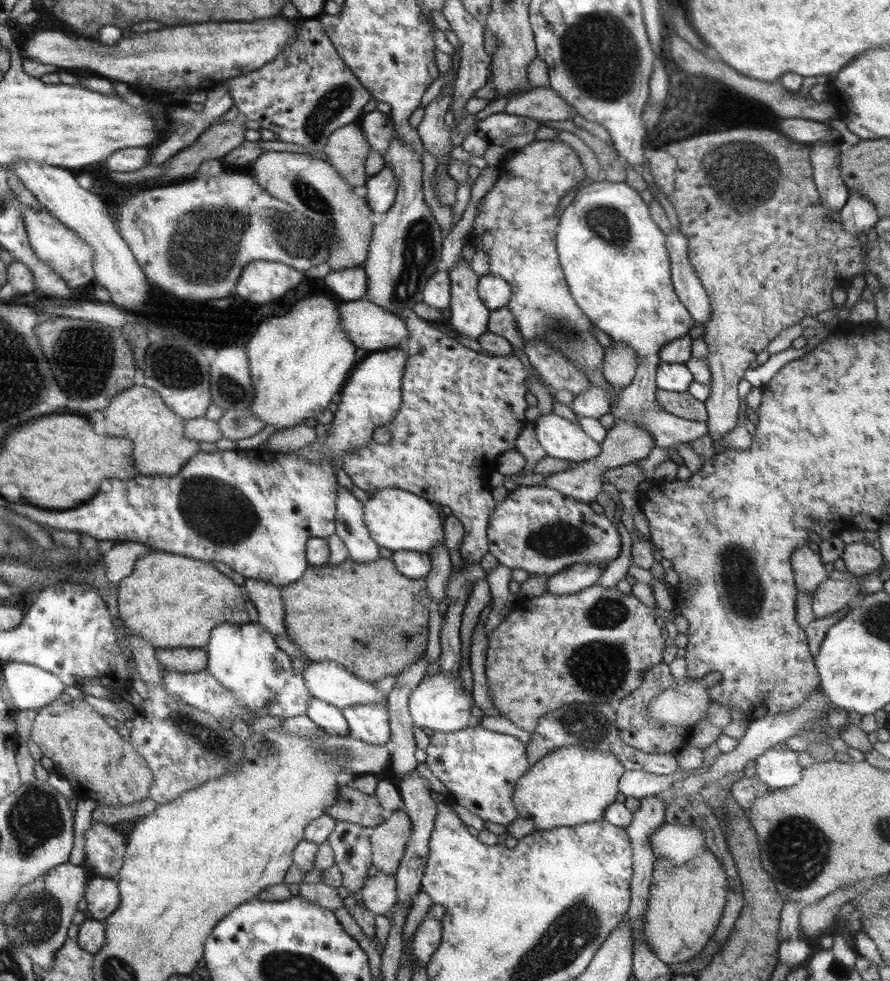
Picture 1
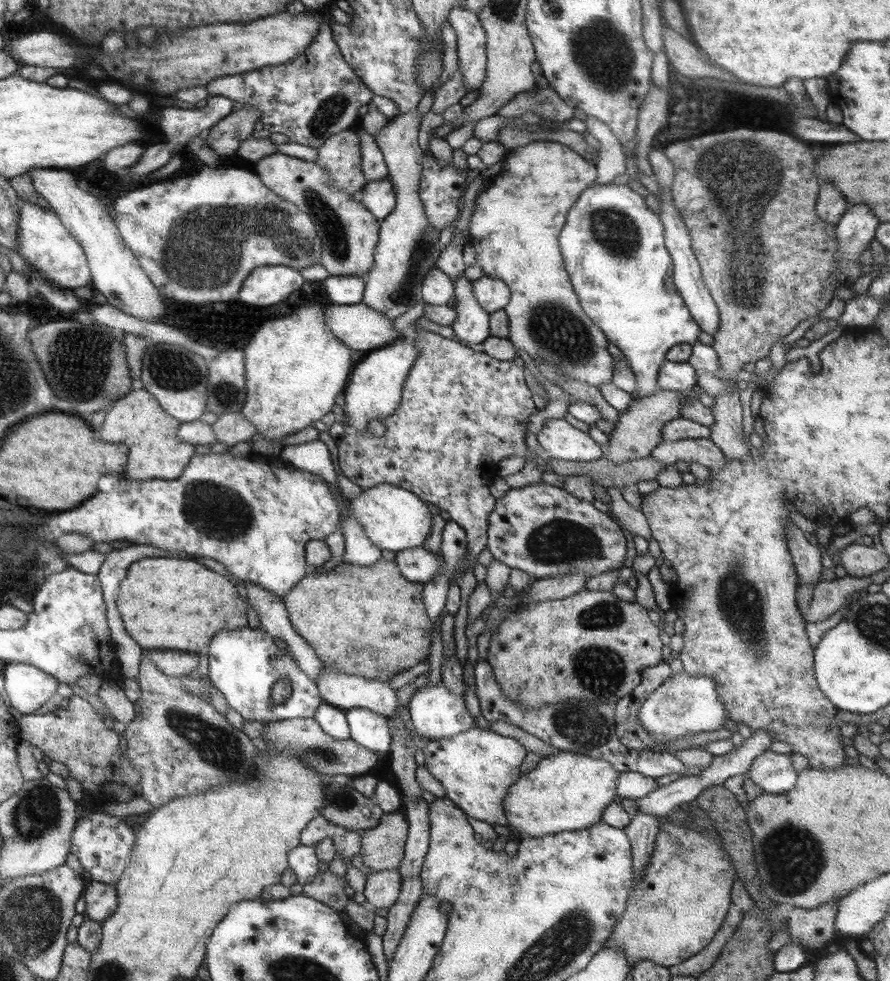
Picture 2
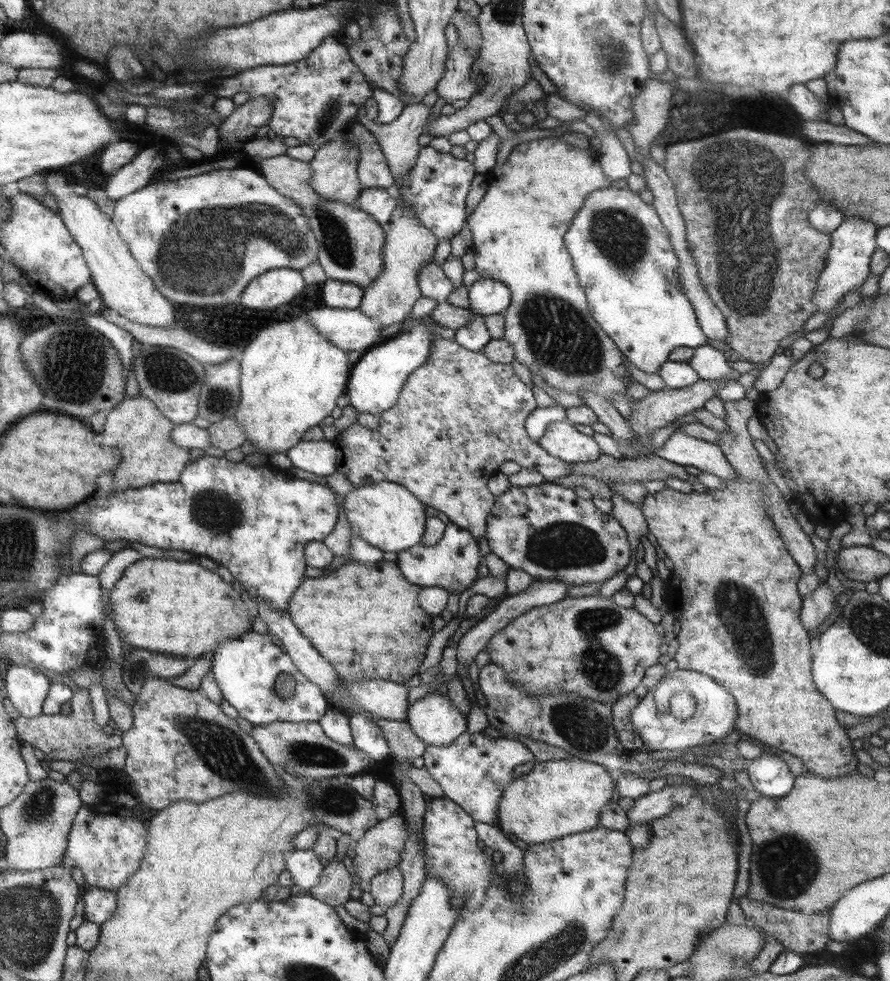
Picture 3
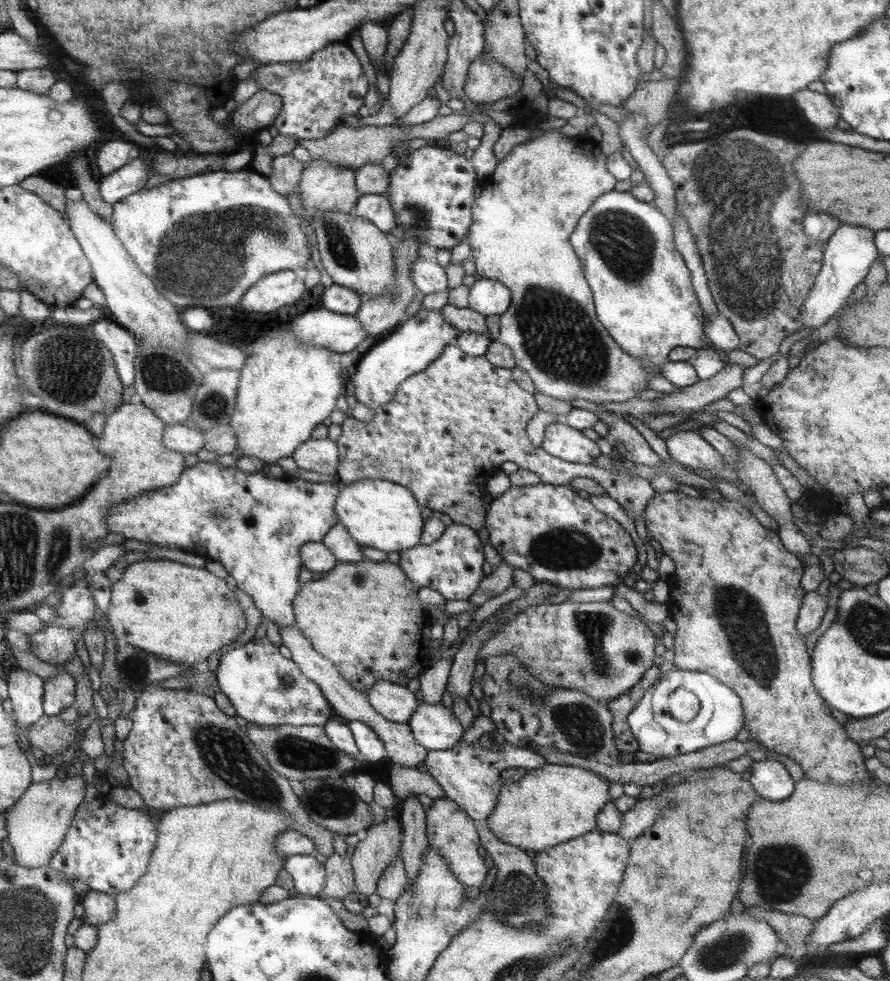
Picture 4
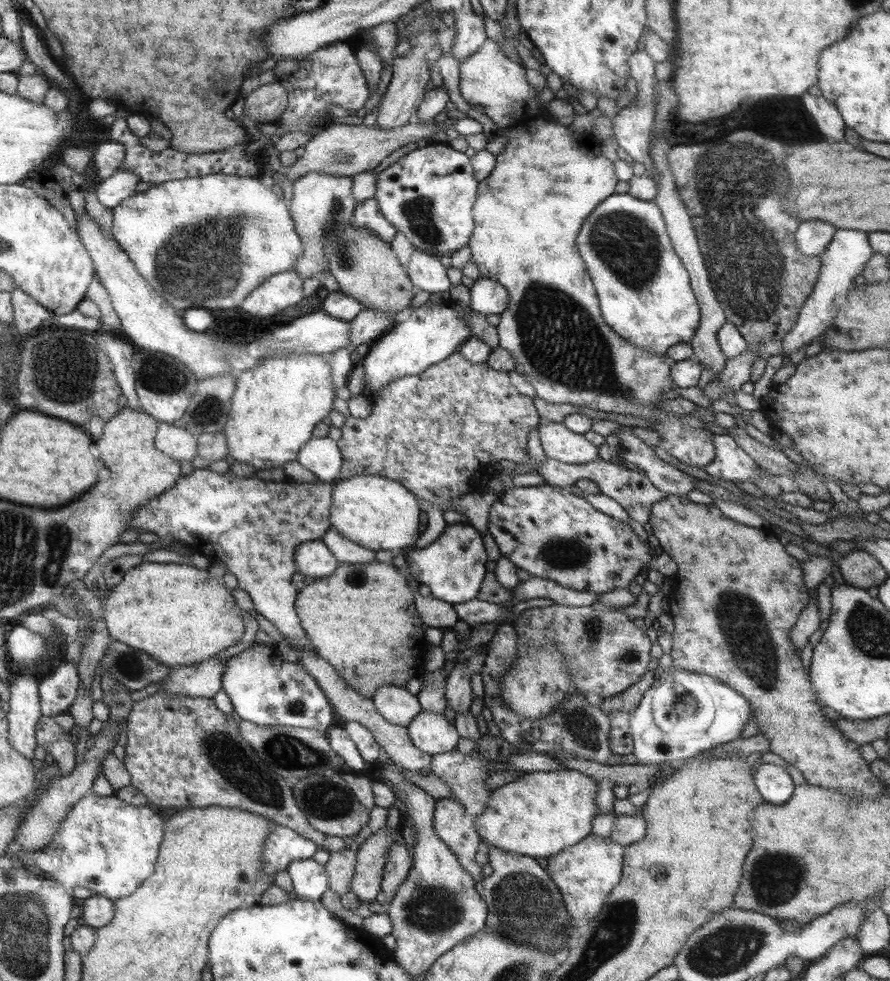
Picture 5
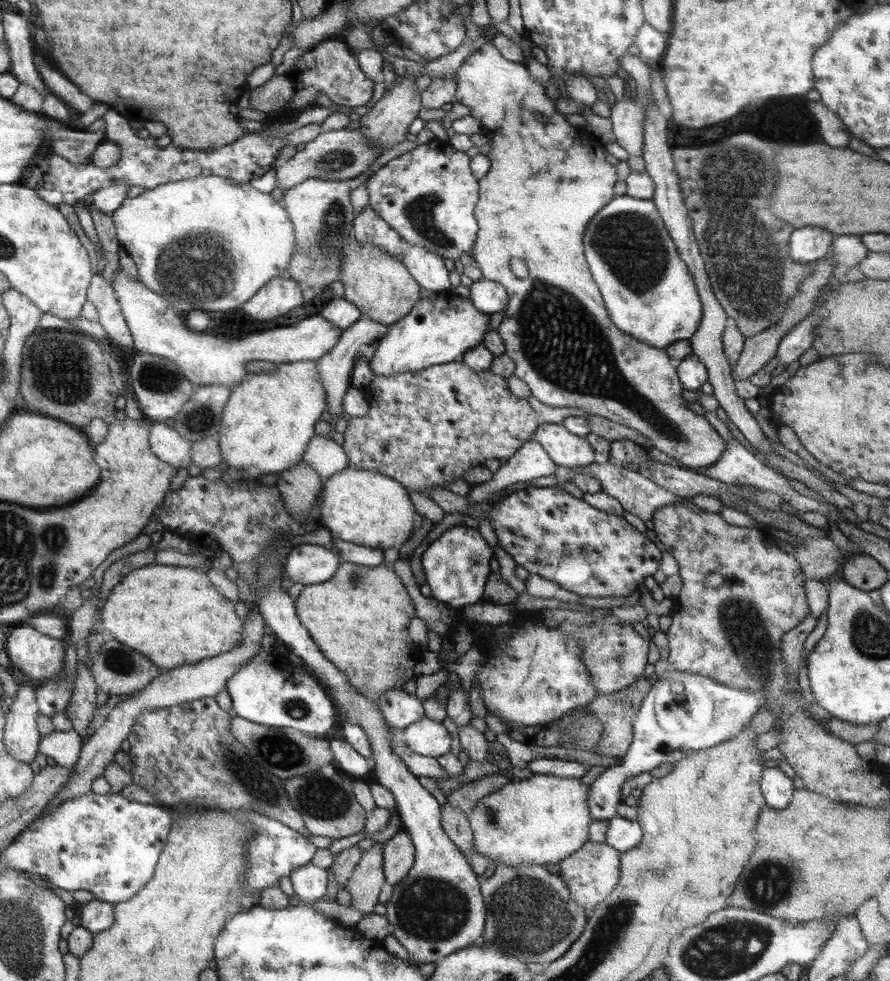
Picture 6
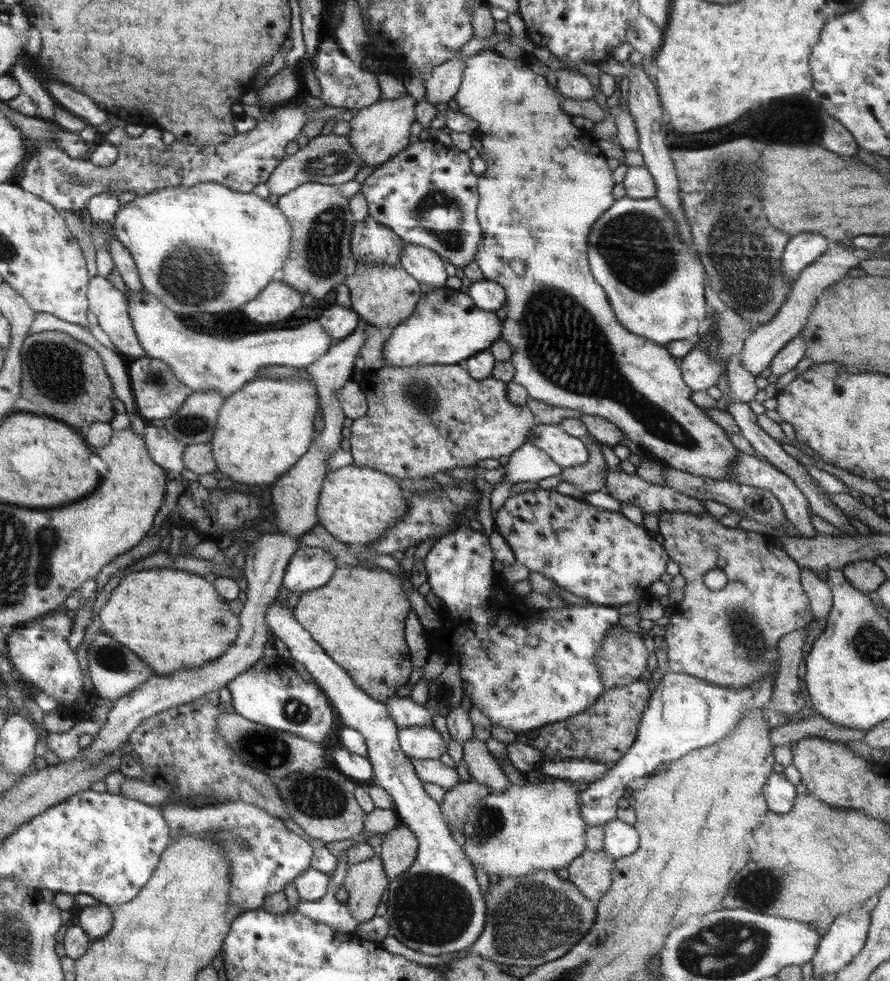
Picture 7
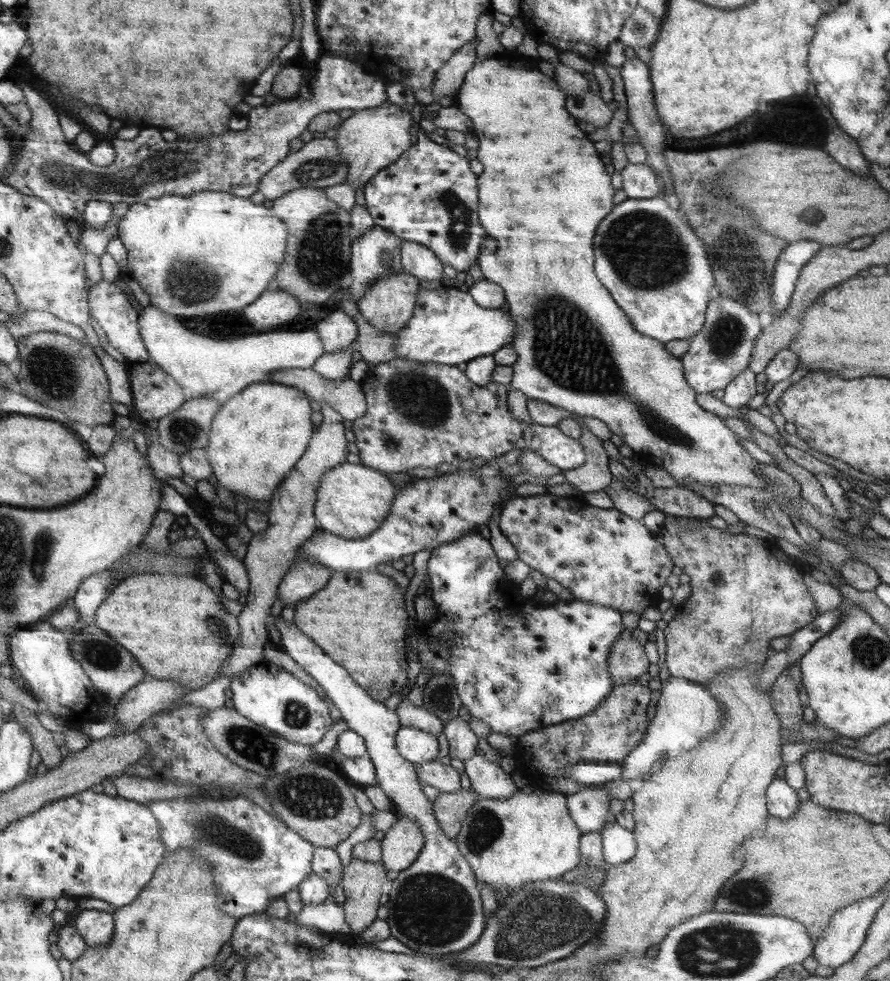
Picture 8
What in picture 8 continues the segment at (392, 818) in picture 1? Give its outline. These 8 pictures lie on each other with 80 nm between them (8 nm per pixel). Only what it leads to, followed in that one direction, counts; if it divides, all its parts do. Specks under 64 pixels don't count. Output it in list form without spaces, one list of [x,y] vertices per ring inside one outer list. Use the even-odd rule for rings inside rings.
[[[354,856],[344,867],[340,885],[346,900],[341,905],[346,915],[346,924],[350,926],[350,935],[358,936],[377,920],[382,884],[390,878],[383,864],[372,864],[354,859]]]

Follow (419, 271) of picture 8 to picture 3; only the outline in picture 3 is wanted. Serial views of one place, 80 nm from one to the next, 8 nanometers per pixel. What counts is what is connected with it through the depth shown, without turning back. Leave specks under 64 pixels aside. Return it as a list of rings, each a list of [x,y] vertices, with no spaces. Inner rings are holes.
[[[434,262],[422,267],[418,273],[418,284],[421,296],[432,298],[438,303],[447,302],[447,298],[455,289],[452,281],[444,274],[443,268]]]

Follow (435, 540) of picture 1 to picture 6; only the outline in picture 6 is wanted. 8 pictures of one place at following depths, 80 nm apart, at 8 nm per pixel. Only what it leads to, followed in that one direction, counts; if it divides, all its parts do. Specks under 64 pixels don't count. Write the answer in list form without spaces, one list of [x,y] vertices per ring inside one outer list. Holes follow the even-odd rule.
[[[347,468],[322,486],[321,518],[332,535],[374,549],[400,547],[415,531],[416,505],[413,493],[389,475],[372,470]]]

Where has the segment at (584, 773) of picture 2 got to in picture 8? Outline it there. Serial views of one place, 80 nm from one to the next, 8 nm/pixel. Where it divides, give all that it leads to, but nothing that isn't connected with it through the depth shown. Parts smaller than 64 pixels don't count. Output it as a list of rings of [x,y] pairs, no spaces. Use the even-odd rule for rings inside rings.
[[[521,789],[512,798],[479,796],[455,840],[460,854],[475,877],[490,884],[498,896],[508,896],[528,881],[560,878],[580,863],[580,838],[583,834],[566,808],[566,794]]]

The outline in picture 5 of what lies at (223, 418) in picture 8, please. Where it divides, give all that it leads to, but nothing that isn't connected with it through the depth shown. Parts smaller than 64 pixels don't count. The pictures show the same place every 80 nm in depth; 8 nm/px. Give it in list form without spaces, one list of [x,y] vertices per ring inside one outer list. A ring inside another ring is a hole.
[[[288,354],[261,358],[258,365],[237,376],[236,389],[232,395],[232,406],[223,431],[228,444],[228,455],[234,461],[245,462],[259,469],[276,468],[286,462],[296,460],[300,448],[313,436],[314,428],[332,410],[334,387],[330,380],[333,368],[329,365],[328,355]]]

